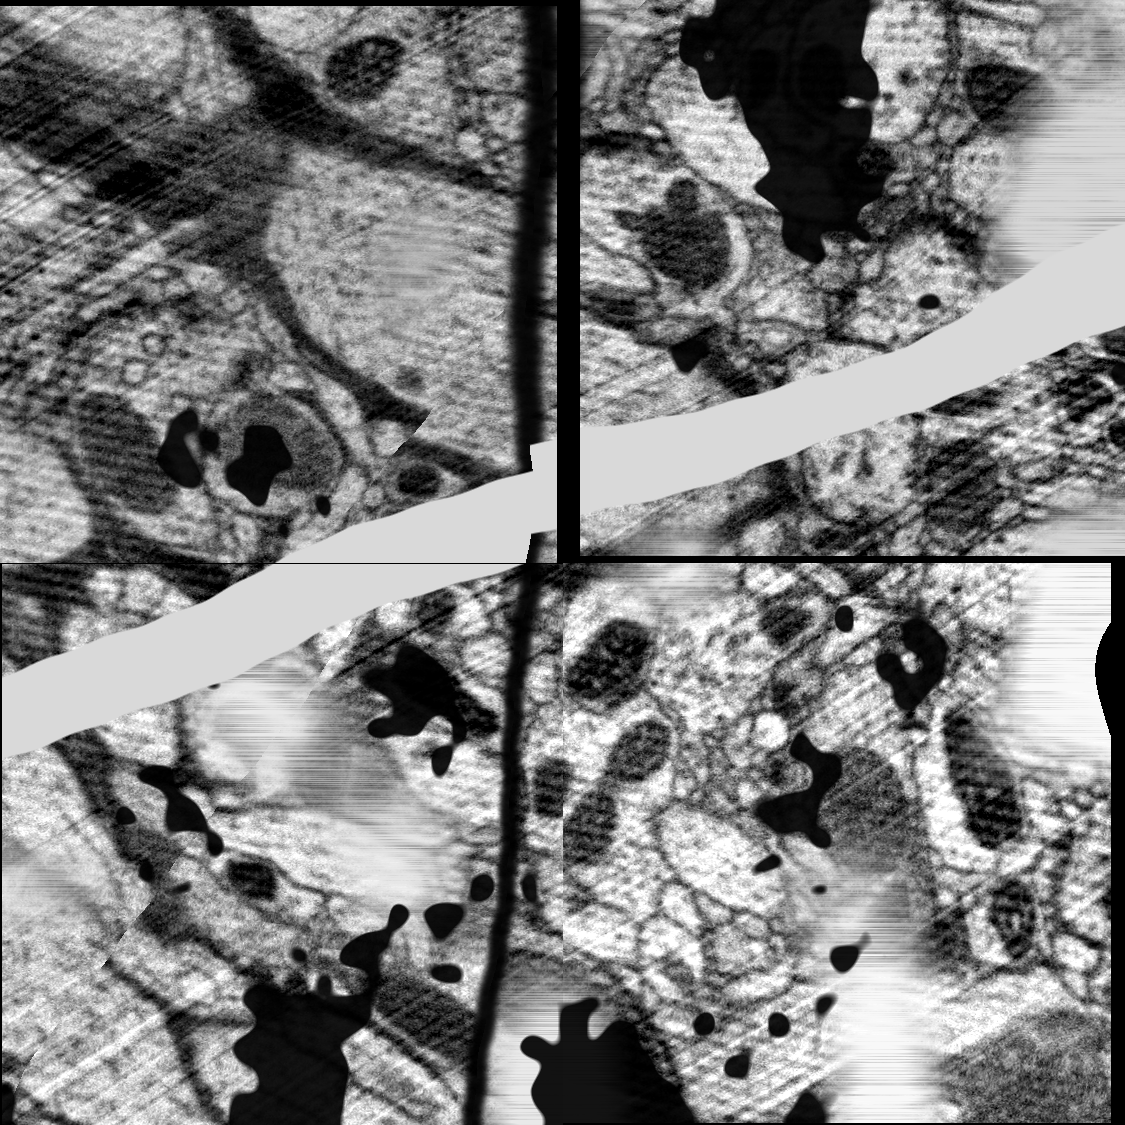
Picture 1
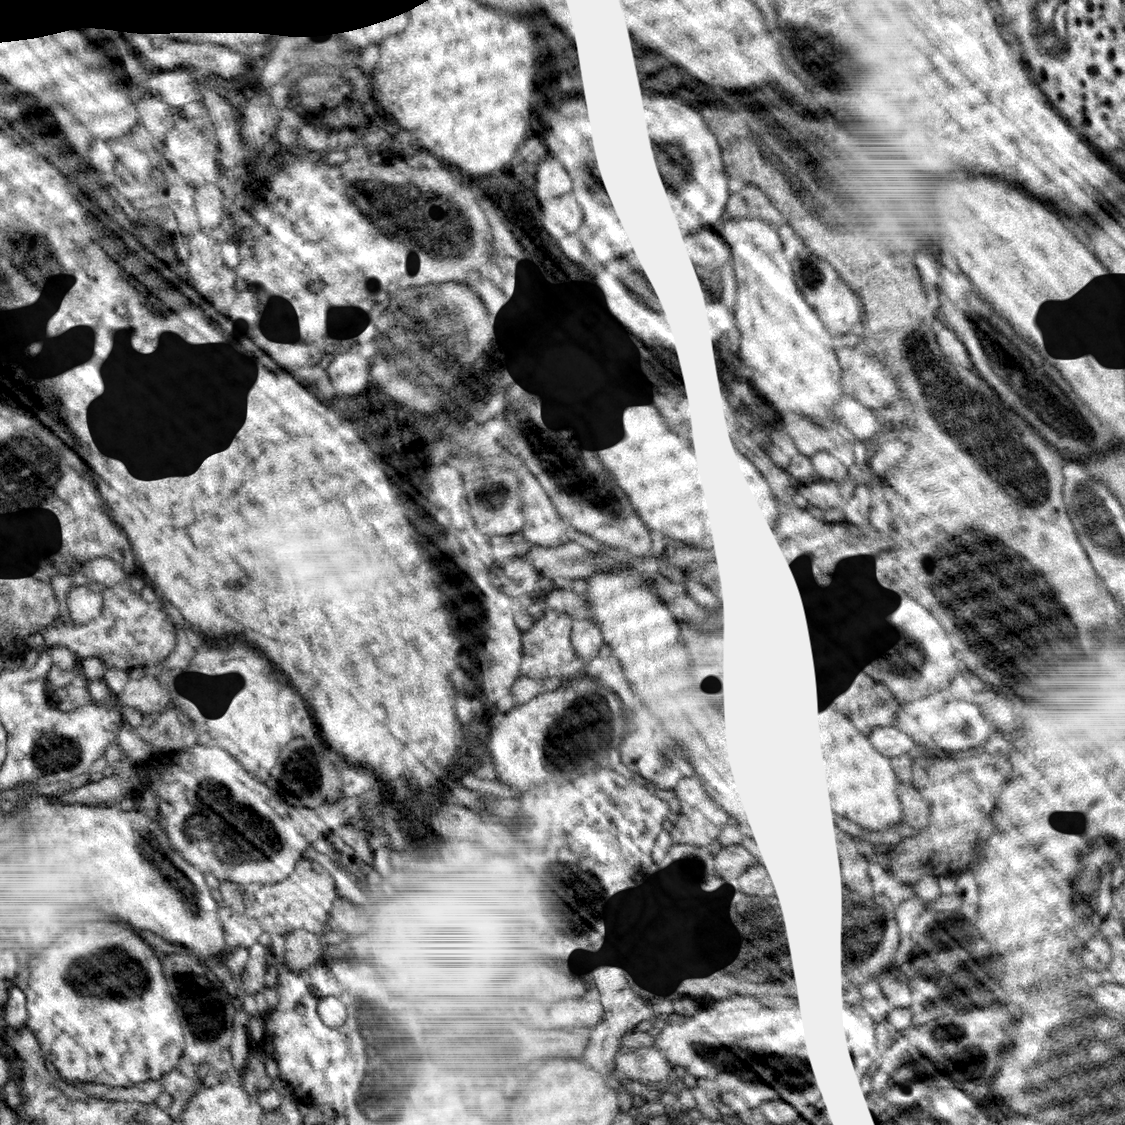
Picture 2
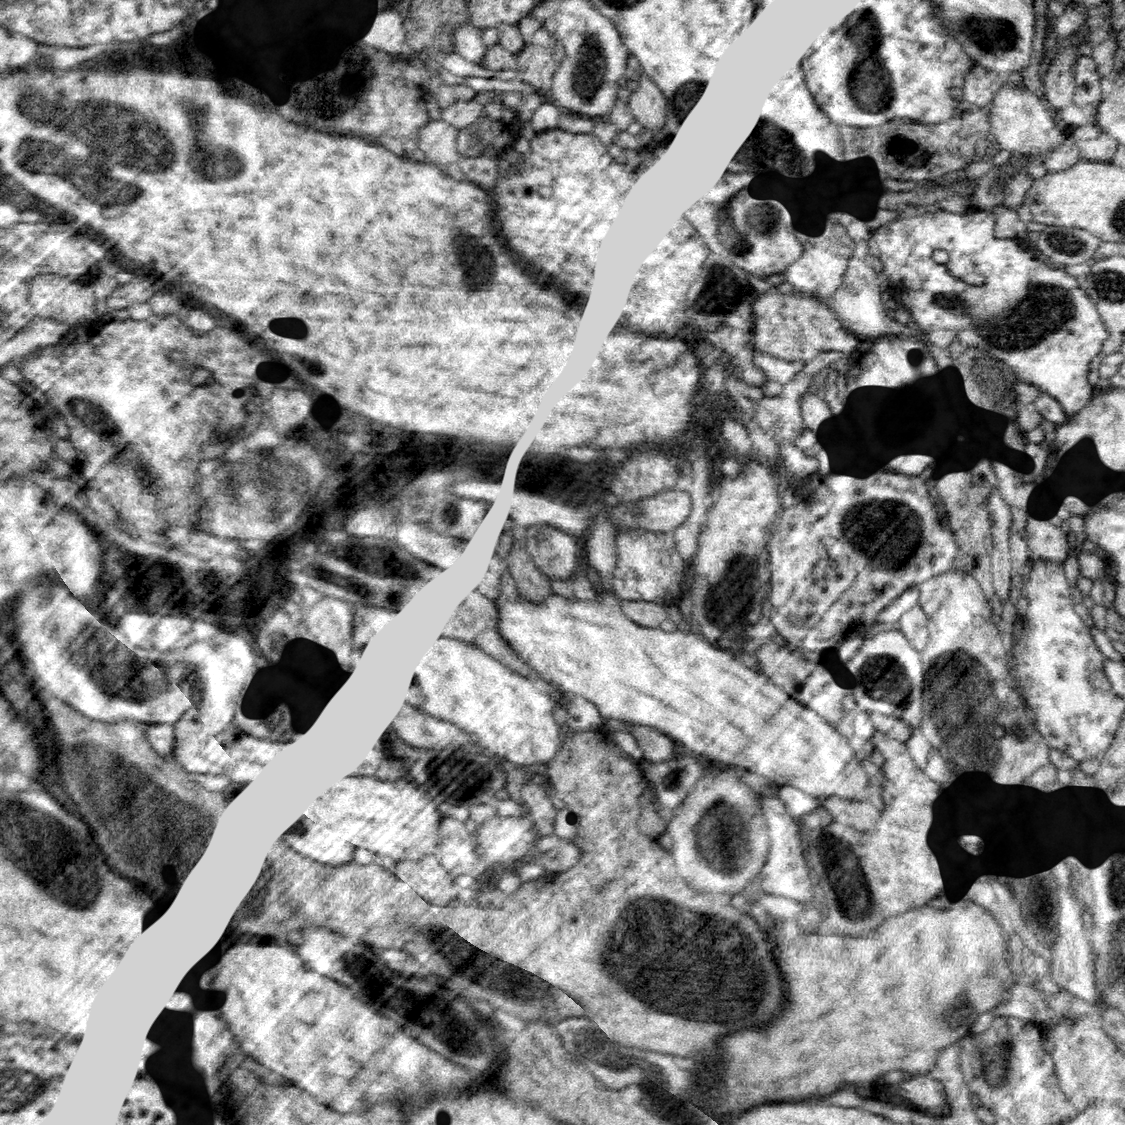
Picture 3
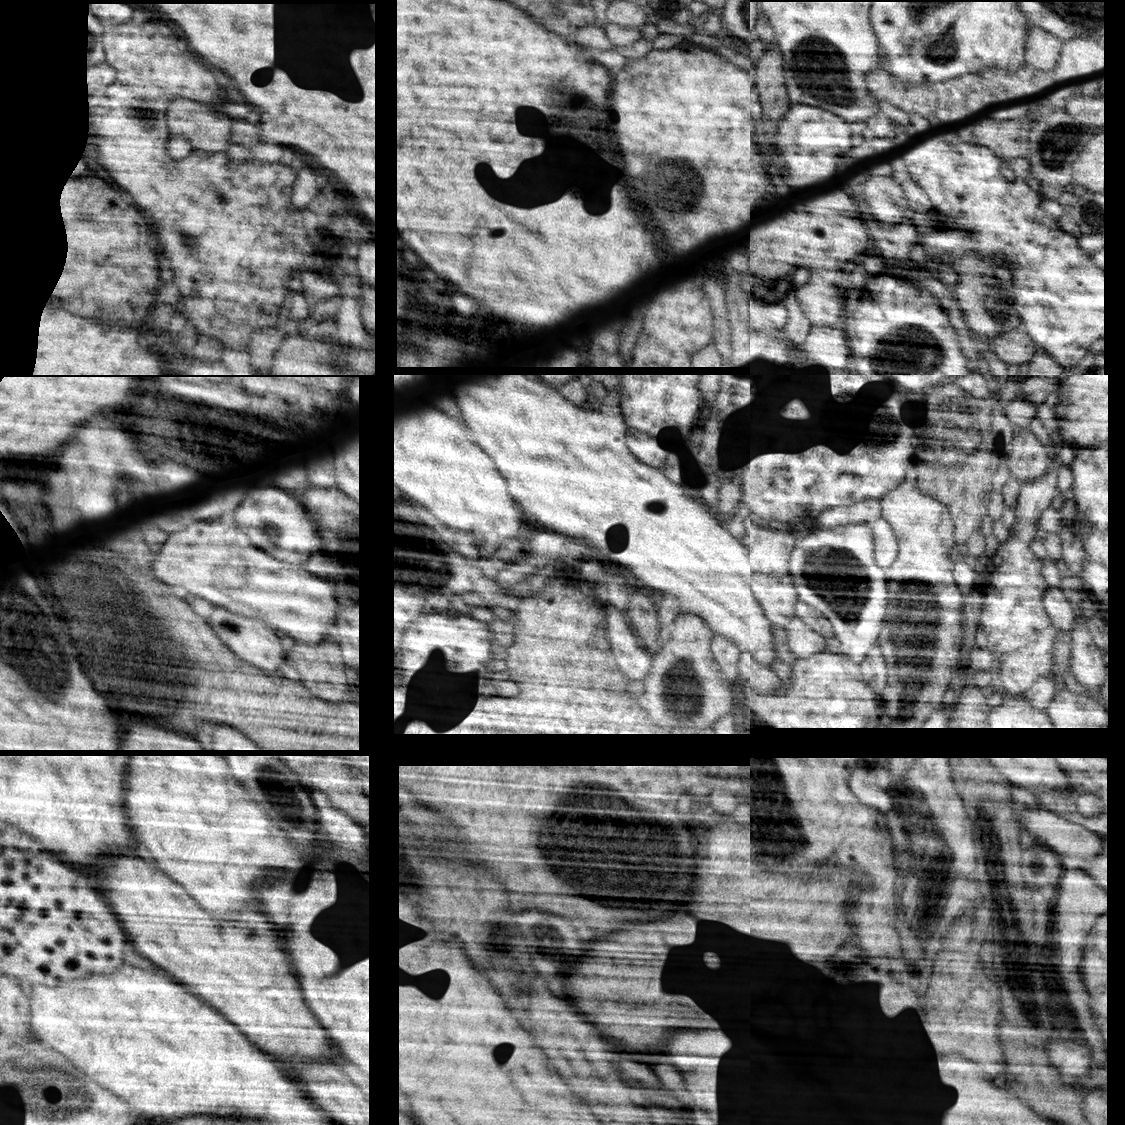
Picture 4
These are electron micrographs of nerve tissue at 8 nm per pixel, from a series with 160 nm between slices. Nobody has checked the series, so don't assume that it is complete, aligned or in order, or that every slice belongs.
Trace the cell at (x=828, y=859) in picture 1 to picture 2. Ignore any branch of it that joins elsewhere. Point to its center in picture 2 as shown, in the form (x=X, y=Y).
(x=854, y=872)

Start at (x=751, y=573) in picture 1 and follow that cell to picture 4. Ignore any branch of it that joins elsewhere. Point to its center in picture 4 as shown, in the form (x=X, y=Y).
(x=826, y=347)

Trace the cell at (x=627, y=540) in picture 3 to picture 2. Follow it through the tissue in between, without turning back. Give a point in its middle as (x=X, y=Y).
(x=547, y=650)

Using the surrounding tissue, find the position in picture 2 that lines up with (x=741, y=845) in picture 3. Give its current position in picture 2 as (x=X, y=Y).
(x=897, y=668)

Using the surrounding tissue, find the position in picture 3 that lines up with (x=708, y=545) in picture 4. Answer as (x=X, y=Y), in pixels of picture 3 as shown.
(x=723, y=683)

